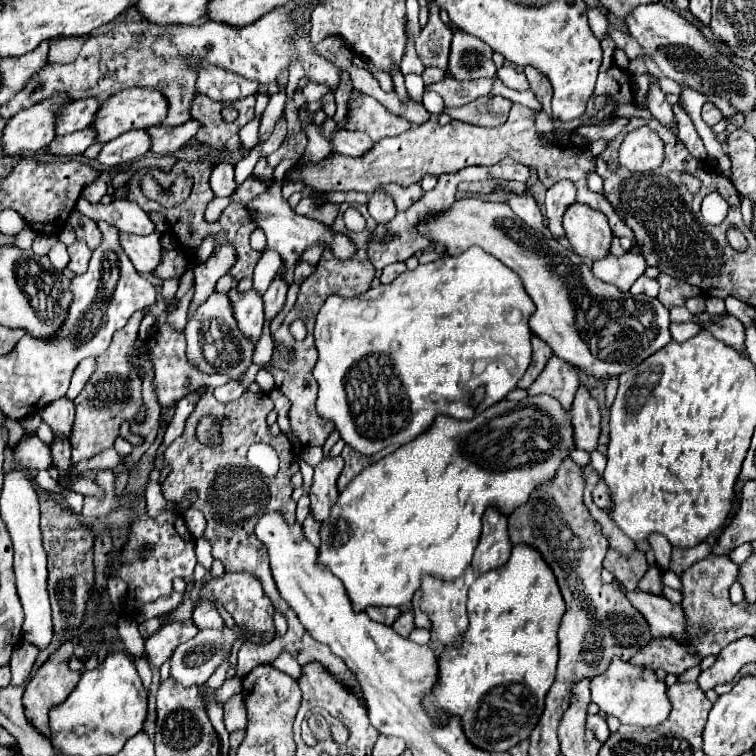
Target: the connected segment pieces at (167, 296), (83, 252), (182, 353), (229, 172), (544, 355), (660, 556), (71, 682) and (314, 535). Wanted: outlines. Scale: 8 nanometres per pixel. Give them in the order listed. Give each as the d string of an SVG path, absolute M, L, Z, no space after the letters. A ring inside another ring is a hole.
M174 278L174 280L164 280L160 294L162 294L162 298L164 298L168 304L176 306L176 304L178 304L178 302L176 302L176 290L178 290L178 278Z
M74 242L72 246L68 246L68 254L70 254L70 262L68 262L68 270L72 270L76 276L80 276L82 272L86 272L88 262L90 262L90 248L82 242Z
M162 324L162 326L158 326L154 330L152 338L148 340L148 348L150 348L150 360L154 364L154 374L156 374L154 376L154 386L156 386L156 394L158 394L158 400L160 400L162 408L172 406L182 396L186 396L188 392L194 392L202 384L216 388L216 386L222 386L222 384L230 381L227 374L204 374L204 372L198 372L186 360L186 340L184 340L184 334L174 332L168 324ZM186 382L190 382L188 388L184 388Z
M220 162L212 170L210 176L210 186L216 196L230 196L236 190L236 180L234 180L234 164Z
M532 334L532 364L528 366L524 378L518 382L518 388L528 388L536 380L536 376L542 372L542 368L546 366L550 356L552 356L550 346Z
M652 534L650 536L650 546L654 548L654 554L656 554L656 566L658 570L666 572L668 566L670 566L670 556L672 556L672 544L660 536L660 534Z
M64 642L38 670L36 674L32 676L32 680L28 682L26 686L26 692L24 692L24 708L26 708L26 718L34 724L34 728L38 732L42 732L44 736L50 734L48 730L48 710L54 706L54 704L60 704L68 698L68 694L76 688L78 680L80 680L80 672L74 672L70 670L68 662L70 662L70 656L74 654L74 644L72 642Z
M308 514L306 520L304 520L304 524L302 524L306 538L308 538L310 544L314 544L316 548L320 548L320 526L322 526L322 522L316 522L316 520L314 520L314 514Z

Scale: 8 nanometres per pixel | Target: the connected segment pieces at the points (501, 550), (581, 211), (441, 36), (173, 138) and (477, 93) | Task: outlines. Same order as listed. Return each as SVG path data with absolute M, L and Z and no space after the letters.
M488 508L482 516L482 536L474 552L474 560L470 566L472 574L482 574L492 568L500 568L508 562L512 542L506 530L506 516L502 516L496 508Z
M576 202L566 208L564 232L574 252L590 260L600 260L610 250L612 230L608 226L608 218L586 204Z
M436 4L430 6L430 20L422 28L420 36L416 38L416 52L424 66L438 66L442 70L448 68L448 54L450 54L450 40L452 30L440 20L440 8Z
M188 120L182 126L176 128L168 128L168 126L154 126L148 128L150 136L152 136L152 152L166 156L166 154L174 154L178 148L182 148L190 138L196 136L196 132L200 130L200 122L198 120Z
M444 78L442 82L436 82L432 86L428 86L426 90L434 90L438 92L446 106L450 108L458 108L458 106L464 106L464 104L470 104L472 100L480 98L480 96L486 96L490 92L490 84L492 80L466 80L466 82L458 82L454 78Z

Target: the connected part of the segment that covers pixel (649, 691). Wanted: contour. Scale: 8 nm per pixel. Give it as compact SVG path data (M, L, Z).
M614 658L608 670L604 674L598 674L590 682L590 690L592 690L592 702L596 702L604 714L616 716L622 724L648 728L660 724L670 714L666 684L660 682L652 670L632 666L628 662L622 662L620 658Z

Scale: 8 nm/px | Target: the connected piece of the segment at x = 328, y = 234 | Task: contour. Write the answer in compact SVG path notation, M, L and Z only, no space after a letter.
M270 186L266 194L254 198L248 206L246 206L254 218L254 222L258 224L258 228L264 230L266 238L268 238L268 248L276 250L280 256L282 256L282 262L284 262L284 268L286 268L286 274L284 279L288 282L290 287L293 283L294 268L302 256L304 250L308 250L310 246L314 244L322 244L324 248L330 248L330 252L334 252L334 256L338 256L338 260L350 260L350 256L354 256L354 252L358 250L356 244L346 236L346 234L340 234L340 232L334 232L332 226L326 226L314 218L308 218L308 216L300 216L296 214L288 202L282 200L282 194L280 194L280 186Z

